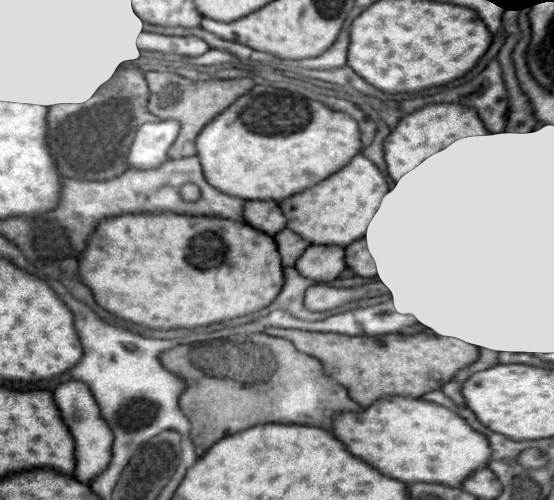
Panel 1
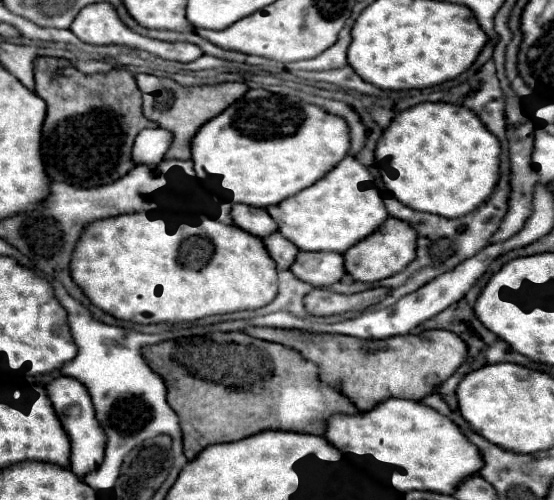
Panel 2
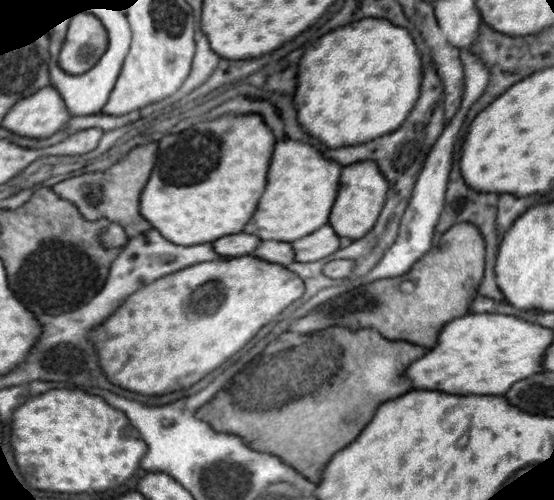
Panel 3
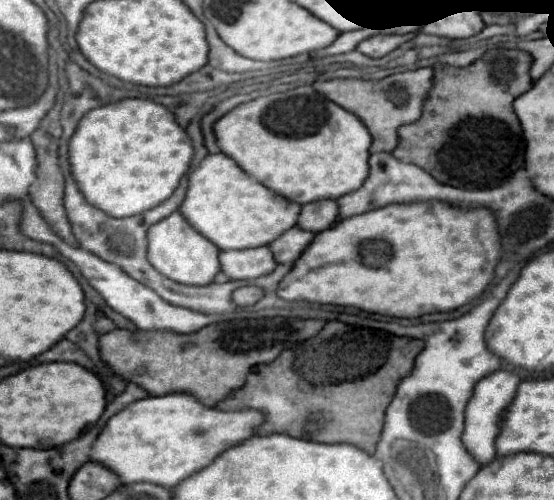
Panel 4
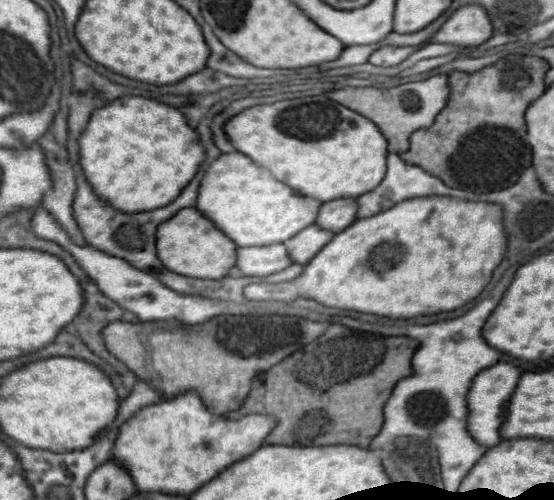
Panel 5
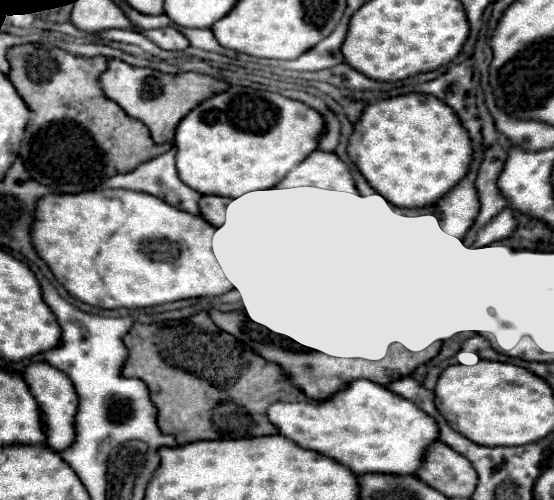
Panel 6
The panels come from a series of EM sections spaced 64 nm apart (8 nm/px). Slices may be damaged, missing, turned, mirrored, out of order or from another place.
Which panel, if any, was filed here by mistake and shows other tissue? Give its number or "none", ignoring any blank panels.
none

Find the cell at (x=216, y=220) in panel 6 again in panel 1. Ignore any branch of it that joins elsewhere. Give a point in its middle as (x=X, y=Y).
(x=265, y=215)

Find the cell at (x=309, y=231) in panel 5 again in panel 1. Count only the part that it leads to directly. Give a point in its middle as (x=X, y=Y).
(x=291, y=248)

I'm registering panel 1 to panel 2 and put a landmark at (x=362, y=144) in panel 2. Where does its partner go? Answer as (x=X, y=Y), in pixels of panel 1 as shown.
(x=365, y=141)

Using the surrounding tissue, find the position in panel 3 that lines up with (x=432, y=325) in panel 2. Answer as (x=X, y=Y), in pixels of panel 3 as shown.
(x=443, y=228)

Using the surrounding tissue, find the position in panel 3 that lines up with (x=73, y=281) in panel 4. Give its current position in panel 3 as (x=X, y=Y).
(x=460, y=154)

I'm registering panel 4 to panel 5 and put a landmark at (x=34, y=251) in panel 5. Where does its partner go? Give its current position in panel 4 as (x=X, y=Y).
(x=38, y=253)

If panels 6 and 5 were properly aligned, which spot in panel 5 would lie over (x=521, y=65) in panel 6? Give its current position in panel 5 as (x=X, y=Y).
(x=28, y=63)

